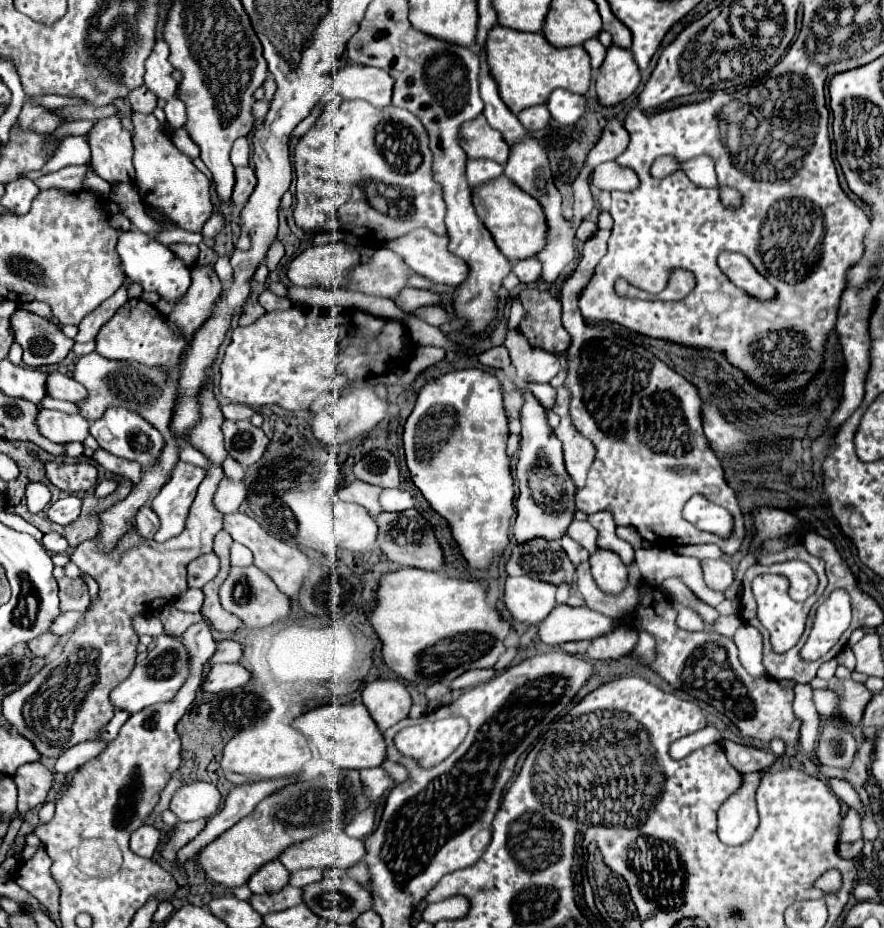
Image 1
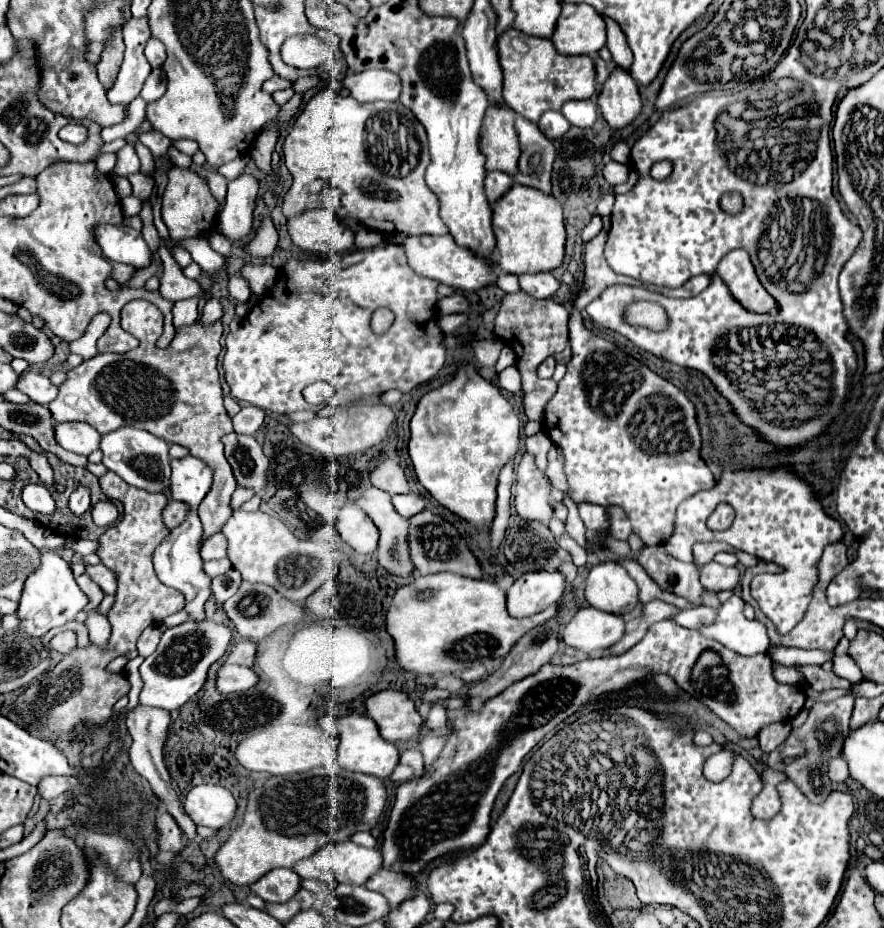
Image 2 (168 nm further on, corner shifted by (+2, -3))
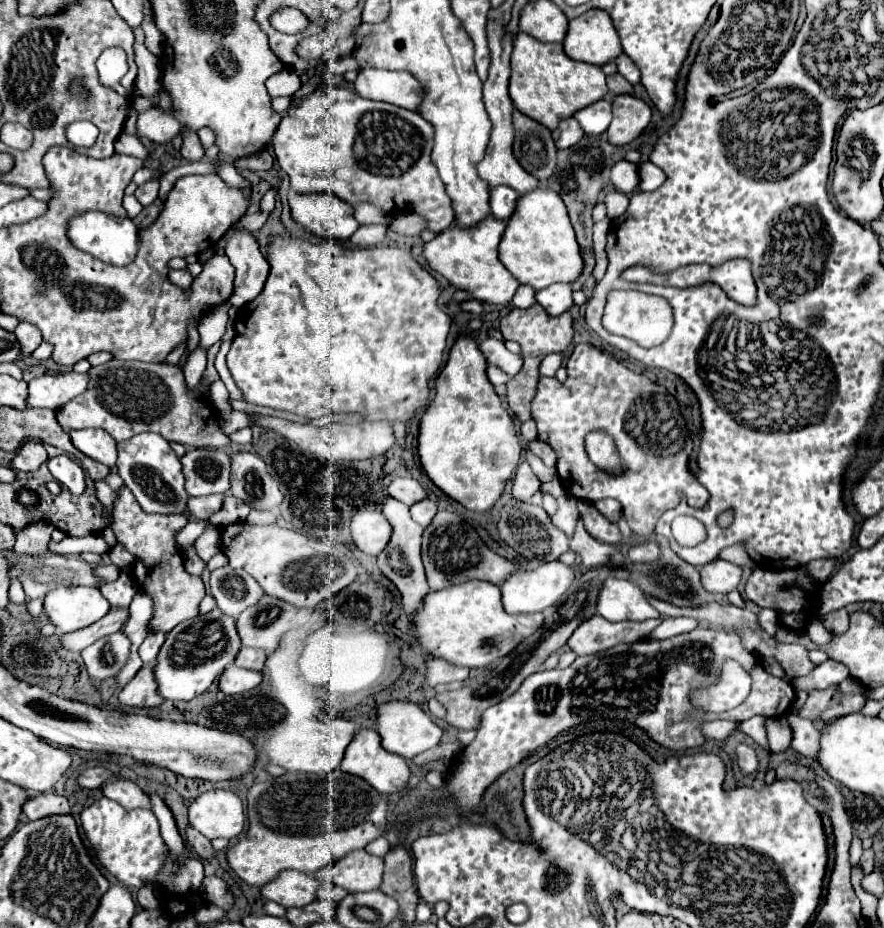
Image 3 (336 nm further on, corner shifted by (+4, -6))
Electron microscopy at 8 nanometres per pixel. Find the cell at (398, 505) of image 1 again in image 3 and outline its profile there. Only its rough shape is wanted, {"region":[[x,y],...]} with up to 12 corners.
{"region":[[431,499],[411,505],[411,515],[419,525],[427,527],[437,513]]}

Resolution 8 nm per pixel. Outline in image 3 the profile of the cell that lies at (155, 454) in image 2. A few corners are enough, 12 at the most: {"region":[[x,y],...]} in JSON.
{"region":[[157,433],[119,443],[145,513],[185,515],[183,465]]}

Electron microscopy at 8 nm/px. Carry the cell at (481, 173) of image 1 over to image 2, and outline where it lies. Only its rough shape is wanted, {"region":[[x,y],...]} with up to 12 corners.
{"region":[[487,172],[485,194],[495,202],[511,188],[509,174]]}

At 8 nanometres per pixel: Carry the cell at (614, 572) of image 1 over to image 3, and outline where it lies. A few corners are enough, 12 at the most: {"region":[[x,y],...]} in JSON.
{"region":[[625,579],[605,581],[597,613],[607,621],[661,617]]}

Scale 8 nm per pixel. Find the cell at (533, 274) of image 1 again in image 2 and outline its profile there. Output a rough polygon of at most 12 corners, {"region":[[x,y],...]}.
{"region":[[551,272],[521,274],[519,286],[533,298],[551,298],[559,280]]}

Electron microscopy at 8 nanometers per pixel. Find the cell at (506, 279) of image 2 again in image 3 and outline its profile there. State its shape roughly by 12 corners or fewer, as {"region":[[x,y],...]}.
{"region":[[521,285],[513,297],[513,305],[529,309],[537,303],[535,291]]}

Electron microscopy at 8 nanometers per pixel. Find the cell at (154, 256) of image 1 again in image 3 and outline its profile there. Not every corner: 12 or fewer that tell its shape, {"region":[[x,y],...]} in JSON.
{"region":[[83,211],[69,219],[77,249],[109,265],[137,255],[127,217]]}

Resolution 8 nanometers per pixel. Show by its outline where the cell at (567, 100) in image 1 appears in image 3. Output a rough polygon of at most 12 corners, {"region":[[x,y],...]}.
{"region":[[601,99],[573,115],[587,135],[611,123],[611,101]]}

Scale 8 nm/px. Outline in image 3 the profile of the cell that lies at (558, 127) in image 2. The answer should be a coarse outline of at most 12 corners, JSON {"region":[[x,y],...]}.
{"region":[[563,119],[553,141],[559,149],[577,145],[583,129],[577,119]]}

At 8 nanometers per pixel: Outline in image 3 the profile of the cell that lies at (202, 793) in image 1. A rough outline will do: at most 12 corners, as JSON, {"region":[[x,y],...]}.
{"region":[[207,791],[189,823],[207,839],[235,839],[245,827],[233,791]]}

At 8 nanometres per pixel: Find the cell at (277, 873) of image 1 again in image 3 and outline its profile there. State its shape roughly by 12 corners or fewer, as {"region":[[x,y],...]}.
{"region":[[283,871],[261,895],[283,907],[305,907],[321,883],[301,871]]}

